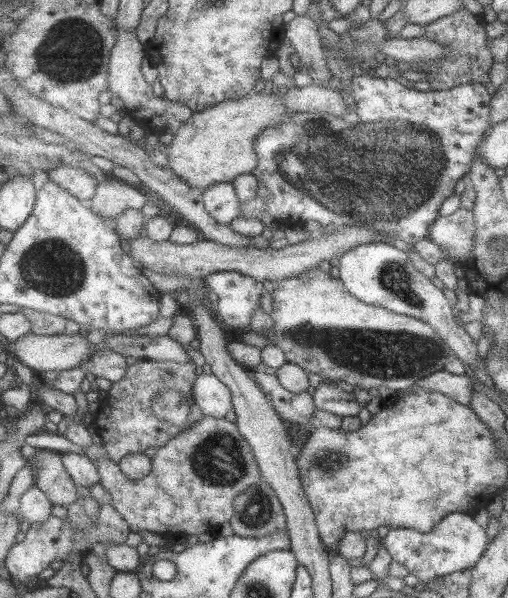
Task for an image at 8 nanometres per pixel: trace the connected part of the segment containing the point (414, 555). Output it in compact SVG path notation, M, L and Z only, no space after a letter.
M462 512L447 514L439 524L427 532L412 528L389 528L381 541L392 560L406 566L420 582L429 582L452 572L470 571L489 544L485 528L481 527L470 514Z

